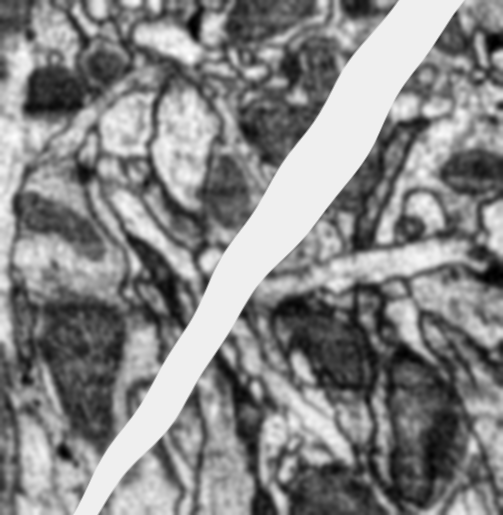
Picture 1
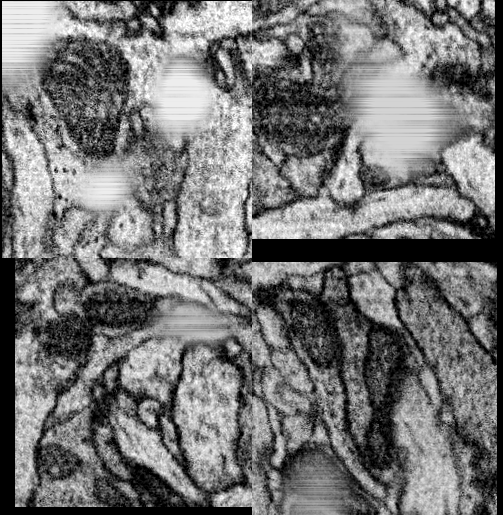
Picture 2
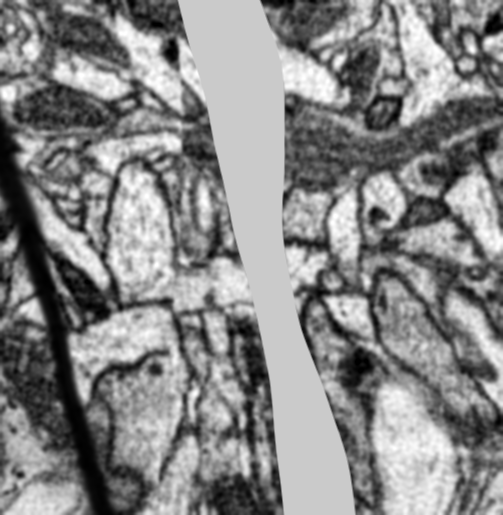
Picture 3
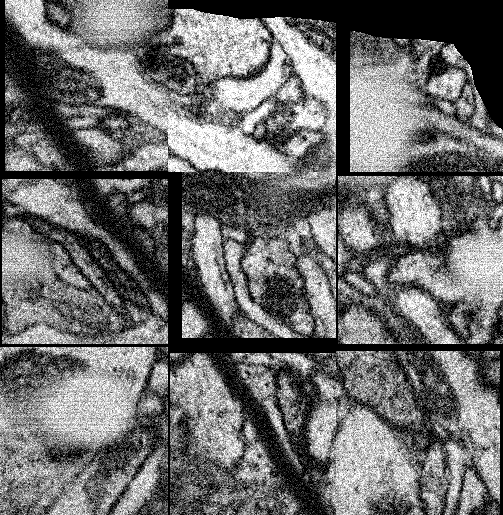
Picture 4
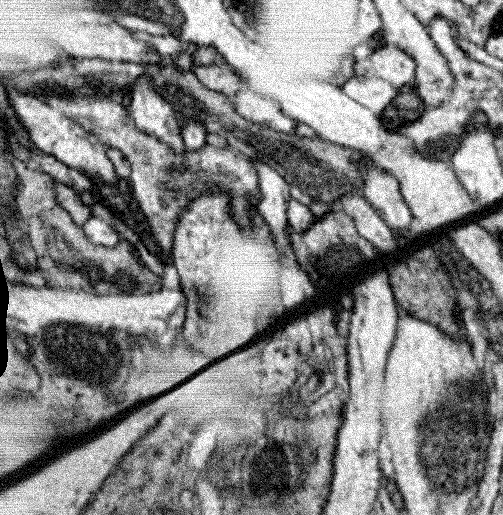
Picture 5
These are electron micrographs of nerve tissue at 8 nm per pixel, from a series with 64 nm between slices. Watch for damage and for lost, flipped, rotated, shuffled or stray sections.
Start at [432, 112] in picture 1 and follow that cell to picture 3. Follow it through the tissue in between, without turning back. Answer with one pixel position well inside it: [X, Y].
[389, 89]

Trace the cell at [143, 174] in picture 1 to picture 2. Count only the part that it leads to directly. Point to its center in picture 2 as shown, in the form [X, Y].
[148, 410]

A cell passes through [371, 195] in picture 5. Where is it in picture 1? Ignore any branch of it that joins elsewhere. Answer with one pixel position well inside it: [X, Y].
[422, 216]

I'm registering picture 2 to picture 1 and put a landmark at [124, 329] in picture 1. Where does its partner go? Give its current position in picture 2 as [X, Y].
[132, 68]

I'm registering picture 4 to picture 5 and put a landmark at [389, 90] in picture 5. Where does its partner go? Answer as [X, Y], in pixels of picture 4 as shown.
[307, 133]

